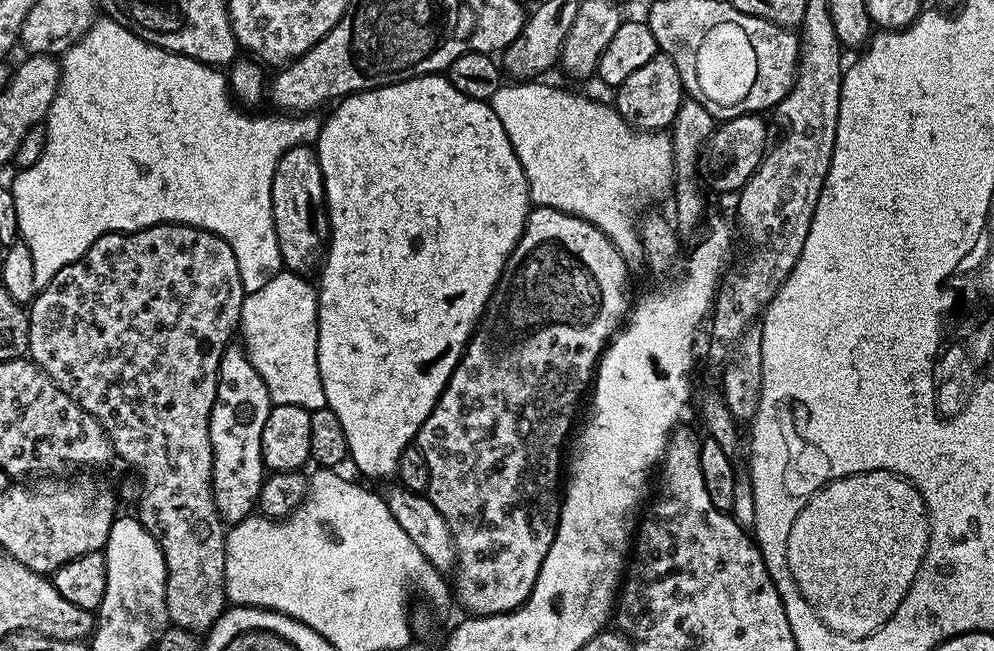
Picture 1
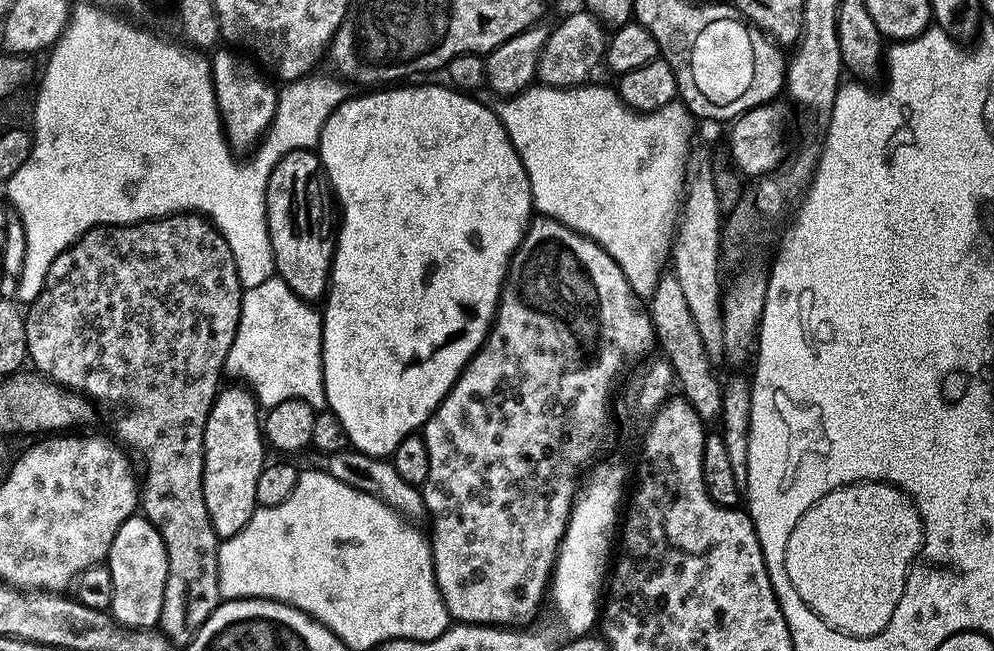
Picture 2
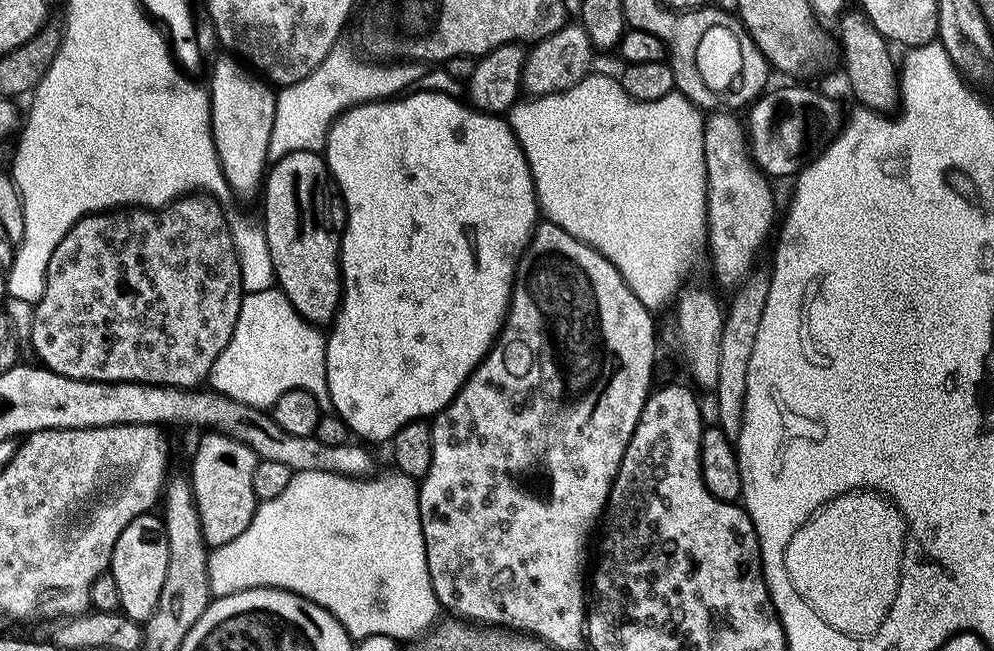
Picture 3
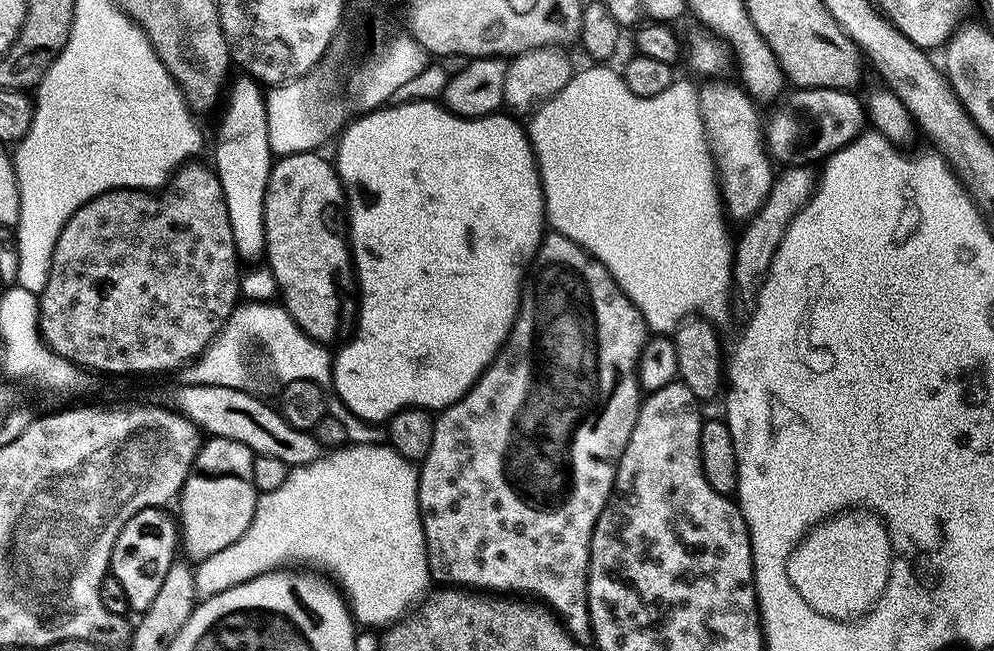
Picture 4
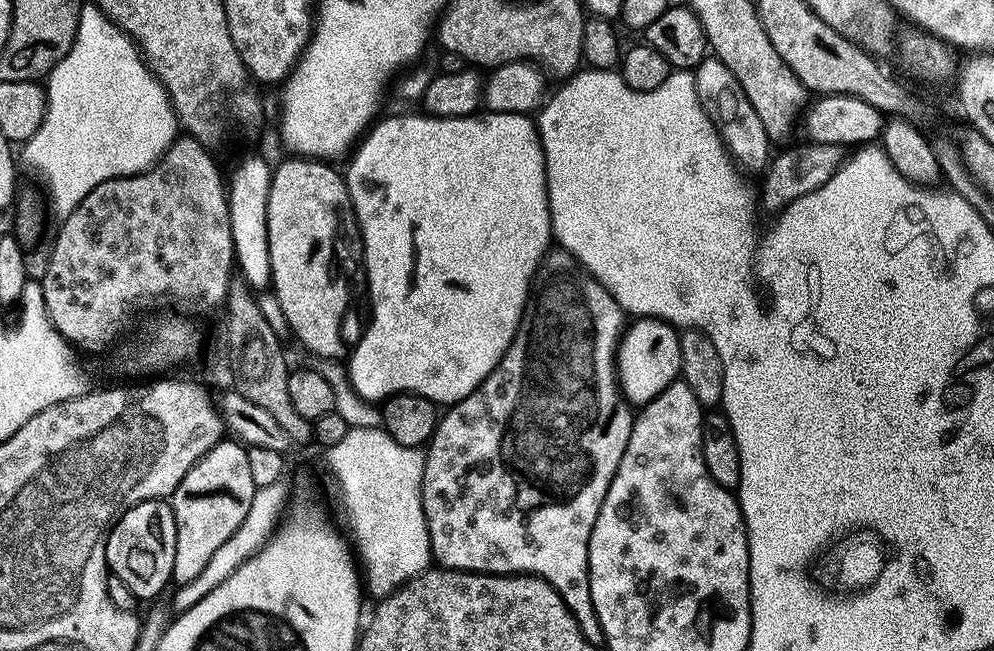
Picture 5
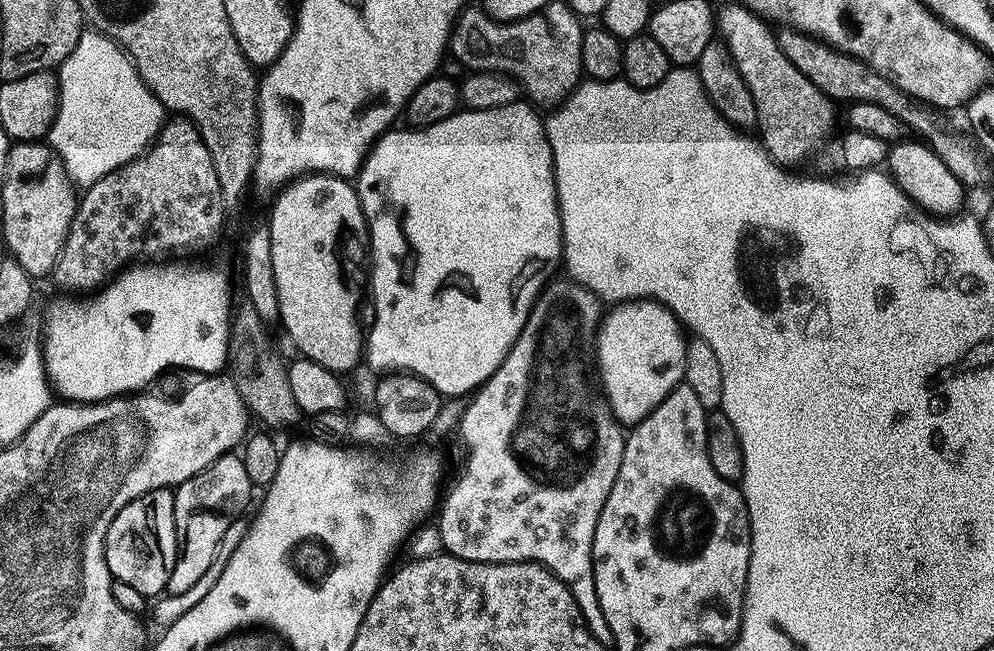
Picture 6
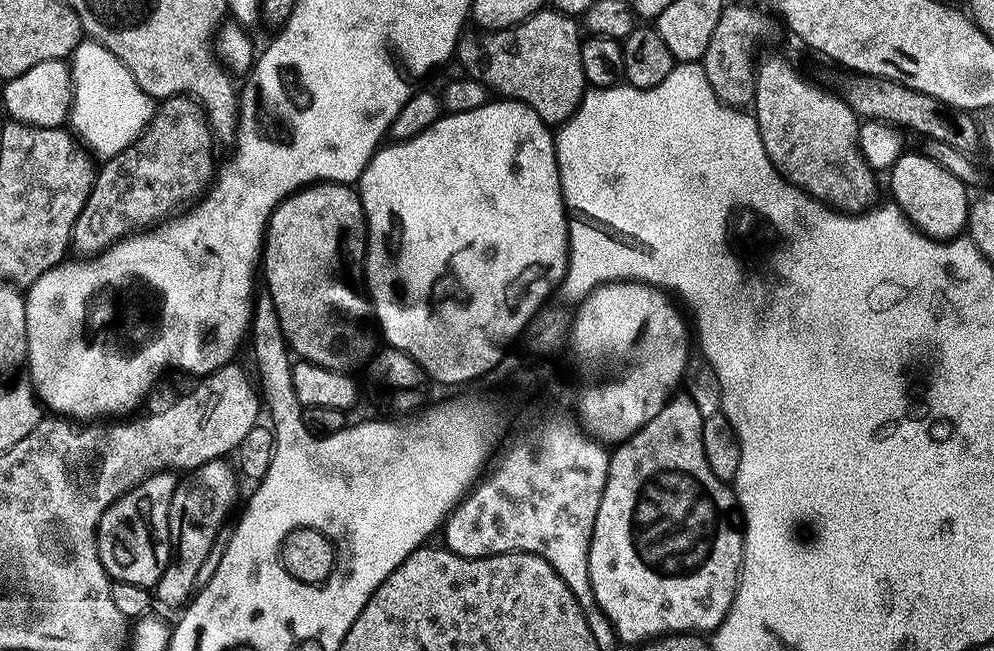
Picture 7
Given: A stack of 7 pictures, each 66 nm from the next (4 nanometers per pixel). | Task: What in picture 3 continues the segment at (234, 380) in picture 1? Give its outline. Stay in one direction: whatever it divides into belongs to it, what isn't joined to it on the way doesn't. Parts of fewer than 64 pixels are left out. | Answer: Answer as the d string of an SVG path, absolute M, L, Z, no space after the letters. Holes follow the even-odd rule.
M212 430L201 436L204 437L192 456L190 479L204 541L209 549L213 549L234 542L234 538L238 538L254 518L258 503L254 494L254 470L258 457L250 446L223 432Z

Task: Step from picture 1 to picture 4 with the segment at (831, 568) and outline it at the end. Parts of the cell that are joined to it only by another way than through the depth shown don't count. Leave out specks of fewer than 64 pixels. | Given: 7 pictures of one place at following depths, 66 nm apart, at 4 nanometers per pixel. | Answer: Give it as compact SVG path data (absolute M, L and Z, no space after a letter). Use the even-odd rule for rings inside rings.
M849 510L824 521L792 552L789 575L801 595L822 614L853 620L881 598L892 570L893 550L882 519L867 510Z

